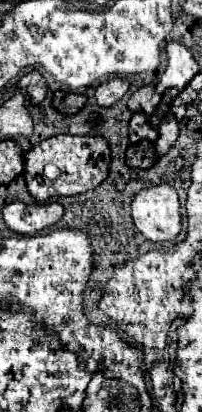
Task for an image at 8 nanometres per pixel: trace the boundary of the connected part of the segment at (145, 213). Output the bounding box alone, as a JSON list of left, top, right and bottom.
[132,183,182,241]

